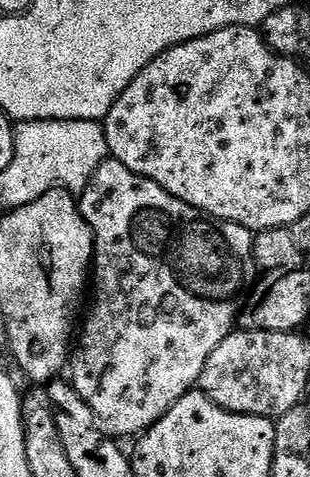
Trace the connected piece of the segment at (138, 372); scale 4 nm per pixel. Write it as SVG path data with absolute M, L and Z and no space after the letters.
M111 158L103 160L98 166L98 170L94 170L90 182L84 187L83 192L79 193L78 203L80 212L90 226L92 237L96 243L94 253L96 297L92 300L92 309L89 310L88 317L85 320L83 317L82 327L79 329L78 339L75 341L74 351L70 356L70 372L72 368L70 383L73 390L84 399L86 406L90 406L90 410L96 415L100 427L109 437L132 436L131 438L136 438L147 432L154 422L161 420L170 410L170 406L174 406L174 402L178 402L178 398L182 398L187 392L193 391L199 385L202 366L206 366L206 358L210 358L210 354L206 354L208 348L200 348L200 328L202 328L202 332L206 332L206 330L210 330L208 328L210 324L216 324L216 322L210 322L208 318L230 318L228 312L234 312L234 304L216 306L216 304L204 304L204 302L190 298L186 292L182 292L176 286L174 280L206 280L206 296L250 296L254 287L252 275L257 275L258 272L252 257L253 233L237 224L231 224L225 220L214 220L210 216L204 215L194 206L190 206L186 202L174 198L166 190L162 190L162 186L158 186L158 182L134 174L129 168L122 166L122 162Z

